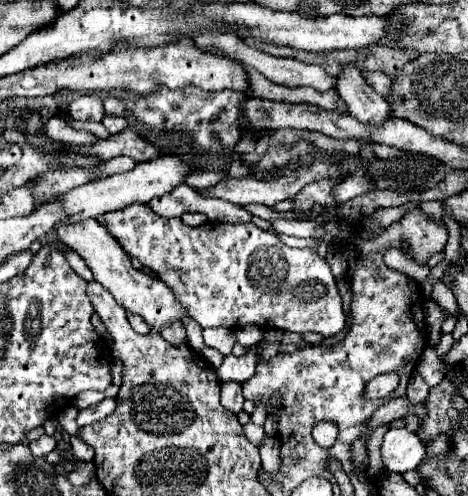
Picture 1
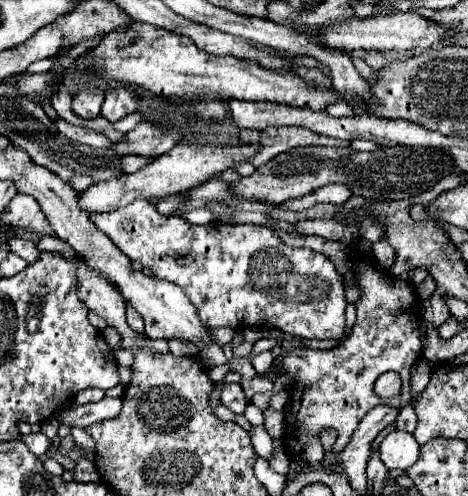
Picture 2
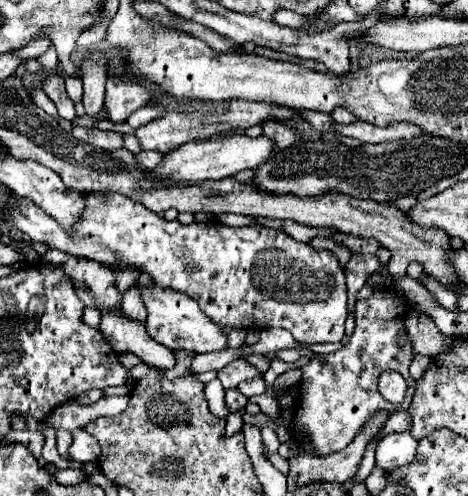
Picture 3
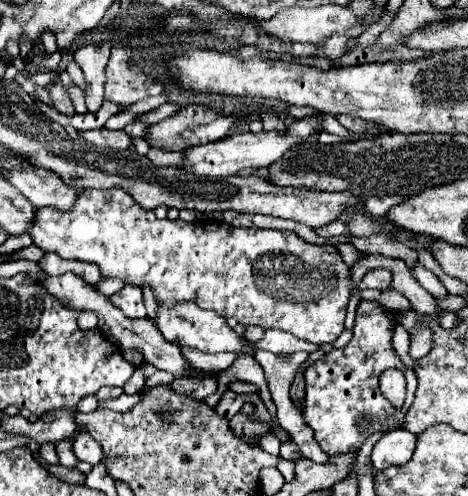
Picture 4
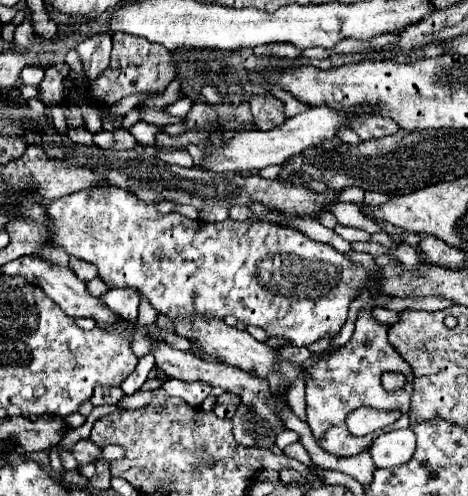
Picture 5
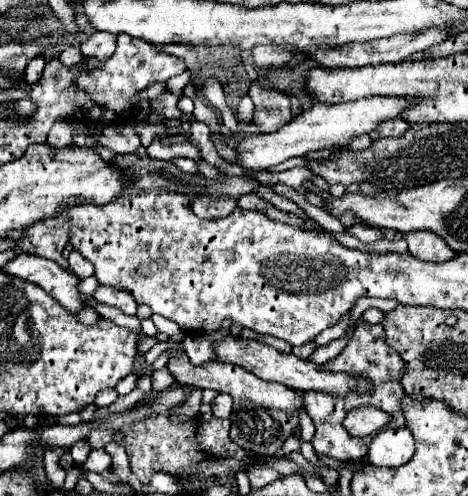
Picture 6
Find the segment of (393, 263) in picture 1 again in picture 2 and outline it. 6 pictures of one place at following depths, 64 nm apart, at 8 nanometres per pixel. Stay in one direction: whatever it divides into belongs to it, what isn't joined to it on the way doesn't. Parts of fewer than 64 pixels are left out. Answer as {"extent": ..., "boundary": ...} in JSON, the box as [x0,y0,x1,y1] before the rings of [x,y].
{"extent":[372,239,395,270],"boundary":[[[380,239],[372,245],[372,253],[378,264],[386,270],[388,270],[395,261],[395,251],[384,239]]]}

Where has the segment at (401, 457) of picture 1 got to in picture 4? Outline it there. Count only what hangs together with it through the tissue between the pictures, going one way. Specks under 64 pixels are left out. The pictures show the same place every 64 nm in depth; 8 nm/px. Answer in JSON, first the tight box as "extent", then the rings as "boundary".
{"extent":[372,428,416,470],"boundary":[[[406,428],[392,430],[384,434],[374,450],[372,450],[372,462],[376,470],[386,470],[390,466],[400,466],[406,464],[416,448],[416,436],[408,432]]]}

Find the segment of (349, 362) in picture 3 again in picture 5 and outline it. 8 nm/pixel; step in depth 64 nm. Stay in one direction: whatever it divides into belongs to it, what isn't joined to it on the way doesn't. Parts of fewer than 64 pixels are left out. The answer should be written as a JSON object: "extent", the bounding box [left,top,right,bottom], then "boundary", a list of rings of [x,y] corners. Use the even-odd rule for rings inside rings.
{"extent":[306,306,412,456],"boundary":[[[364,306],[358,312],[356,318],[356,328],[354,336],[350,338],[348,344],[342,348],[334,350],[332,354],[324,356],[316,364],[312,364],[308,370],[308,380],[306,380],[306,422],[314,432],[316,442],[320,444],[322,450],[334,454],[334,456],[352,456],[358,454],[360,450],[368,448],[370,442],[376,438],[376,434],[366,434],[366,436],[354,436],[350,430],[344,426],[344,415],[349,414],[349,406],[372,407],[377,410],[390,411],[400,410],[400,420],[386,428],[386,431],[408,428],[410,426],[409,410],[412,396],[412,368],[408,362],[392,348],[388,342],[388,326],[380,324],[372,316],[372,306]],[[384,372],[402,372],[406,376],[406,386],[398,392],[386,392],[380,384],[380,378]]]}

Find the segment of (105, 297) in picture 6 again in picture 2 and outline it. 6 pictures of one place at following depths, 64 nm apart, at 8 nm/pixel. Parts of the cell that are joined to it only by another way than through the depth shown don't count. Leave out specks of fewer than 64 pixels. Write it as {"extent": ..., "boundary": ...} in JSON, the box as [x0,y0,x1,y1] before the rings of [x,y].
{"extent":[126,308,144,334],"boundary":[[[128,308],[126,318],[128,318],[130,328],[132,328],[134,332],[138,332],[138,334],[142,334],[142,332],[144,332],[144,320],[142,320],[142,316],[140,316],[140,314],[138,314],[134,308]]]}

